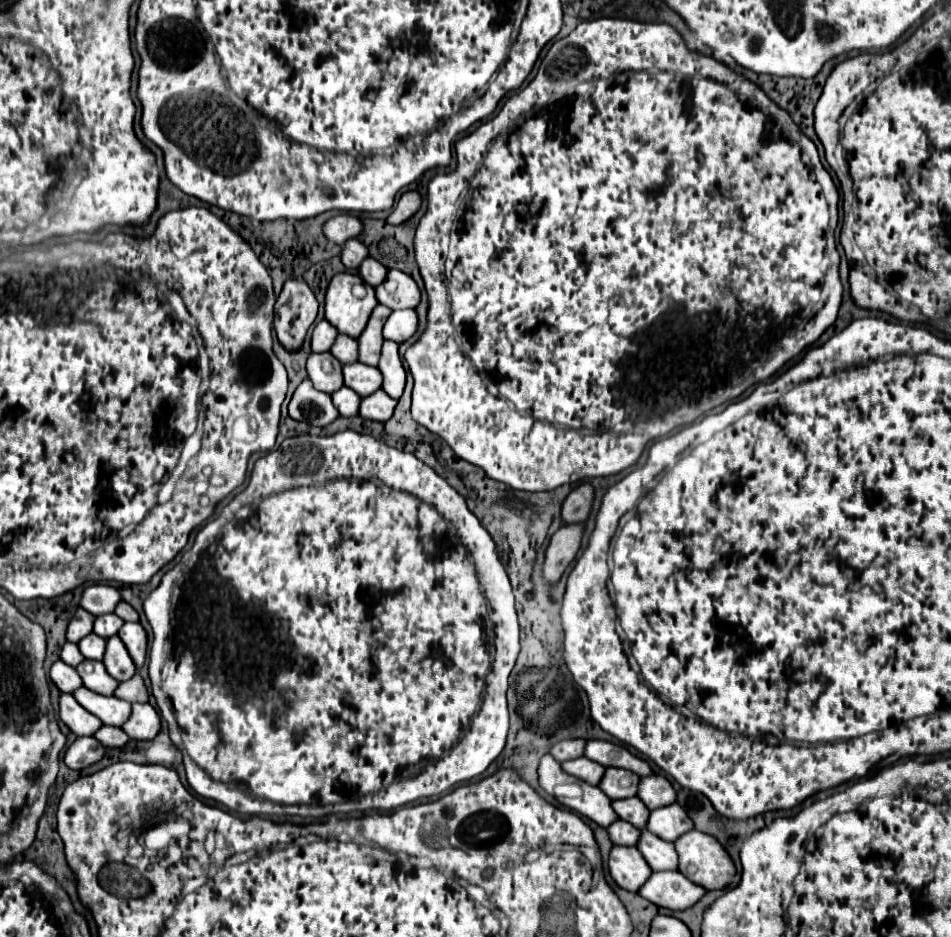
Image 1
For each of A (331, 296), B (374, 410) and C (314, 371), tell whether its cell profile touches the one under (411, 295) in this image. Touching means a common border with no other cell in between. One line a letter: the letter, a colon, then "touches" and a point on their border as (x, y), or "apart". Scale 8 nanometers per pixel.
A: touches (375, 294)
B: apart
C: apart

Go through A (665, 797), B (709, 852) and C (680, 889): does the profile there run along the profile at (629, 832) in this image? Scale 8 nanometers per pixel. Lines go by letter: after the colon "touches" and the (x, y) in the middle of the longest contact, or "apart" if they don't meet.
A: apart
B: apart
C: apart

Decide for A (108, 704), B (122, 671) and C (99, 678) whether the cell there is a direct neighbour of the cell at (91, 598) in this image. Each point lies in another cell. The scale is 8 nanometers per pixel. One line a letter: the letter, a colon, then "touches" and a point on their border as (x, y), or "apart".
A: apart
B: apart
C: apart

